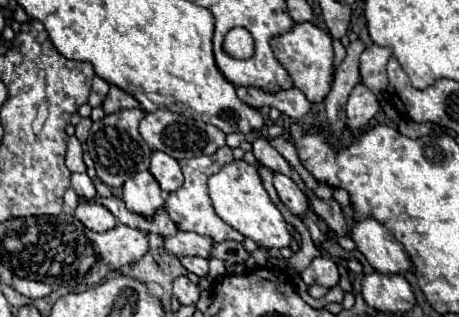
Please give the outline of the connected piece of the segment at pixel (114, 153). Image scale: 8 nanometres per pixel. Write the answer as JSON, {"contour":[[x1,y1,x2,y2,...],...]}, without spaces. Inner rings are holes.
{"contour":[[121,110,117,114,105,116,99,124,93,124,93,128,89,132,87,148,89,148,89,154,95,162,97,176,101,182,105,182,111,188,121,188,127,178,149,168,151,150,143,142,141,134,137,130,139,120,143,116,145,116,145,112,141,112,141,110]]}

